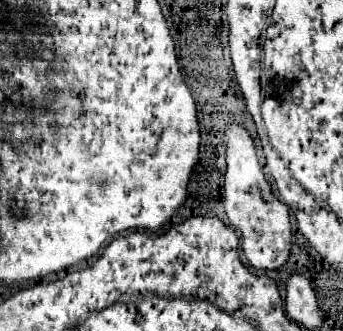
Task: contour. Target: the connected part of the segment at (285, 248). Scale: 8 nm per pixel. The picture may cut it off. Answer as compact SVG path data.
M231 124L225 132L227 138L227 174L225 174L225 212L229 216L229 224L241 236L241 252L247 258L247 264L255 270L279 270L289 260L291 250L291 220L289 208L279 202L269 182L265 180L261 166L257 162L253 138L249 132Z

